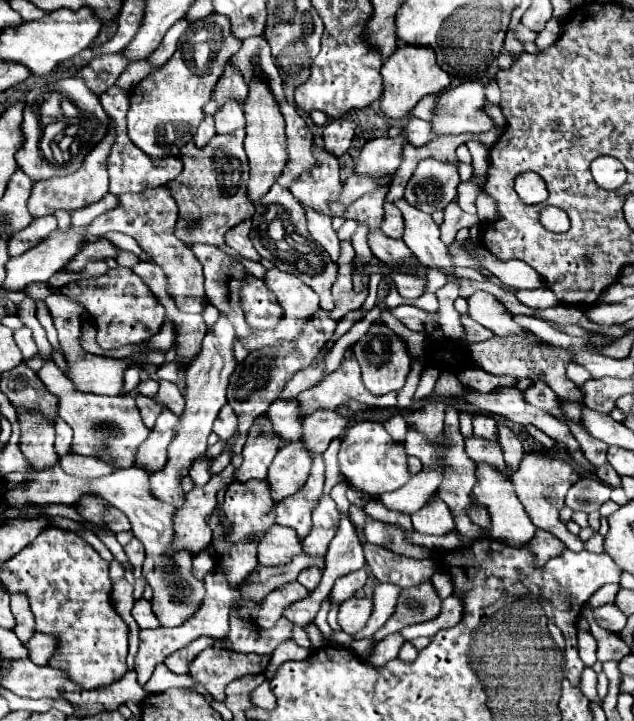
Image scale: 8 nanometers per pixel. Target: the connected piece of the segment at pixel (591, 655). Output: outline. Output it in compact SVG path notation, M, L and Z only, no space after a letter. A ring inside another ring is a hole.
M577 630L577 640L579 640L579 658L591 666L597 662L597 656L595 656L595 650L597 650L597 642L595 638L589 634L589 630Z

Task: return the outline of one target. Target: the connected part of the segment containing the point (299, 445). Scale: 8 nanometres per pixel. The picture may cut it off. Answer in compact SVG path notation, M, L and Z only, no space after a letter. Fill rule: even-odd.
M303 440L287 442L281 452L277 452L273 464L269 466L269 484L273 492L273 500L279 502L285 496L291 496L305 484L311 470L311 452L303 444Z

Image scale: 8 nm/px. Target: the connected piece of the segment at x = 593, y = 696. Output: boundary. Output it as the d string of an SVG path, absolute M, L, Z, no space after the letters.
M585 668L585 670L583 670L579 688L581 688L581 692L583 692L591 702L599 702L599 700L601 700L601 698L597 696L597 674L595 674L591 668Z

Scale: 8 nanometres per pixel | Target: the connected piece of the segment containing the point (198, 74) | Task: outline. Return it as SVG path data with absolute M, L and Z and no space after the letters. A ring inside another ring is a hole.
M211 14L203 22L203 24L221 26L221 42L217 48L213 46L211 50L213 58L209 62L209 68L197 68L195 60L185 60L185 52L177 48L175 54L159 70L151 72L131 90L131 106L127 112L127 134L131 142L139 150L143 150L151 160L179 156L181 148L195 136L199 124L205 120L203 106L209 102L211 92L217 80L221 78L227 60L241 46L241 42L229 30L229 20L227 20L227 26L219 24L223 18L225 16Z

